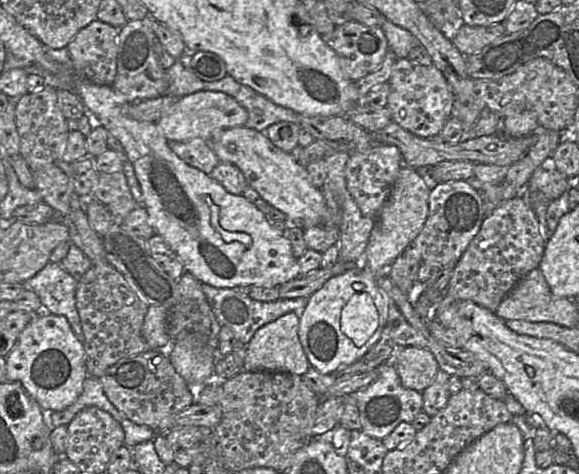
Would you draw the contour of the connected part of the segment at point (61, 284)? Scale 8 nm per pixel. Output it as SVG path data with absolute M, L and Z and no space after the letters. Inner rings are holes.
M48 263L23 286L37 294L44 311L67 318L78 340L84 344L80 316L76 307L77 280L59 263Z

